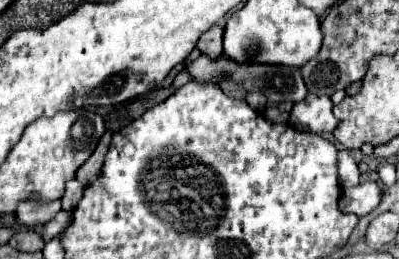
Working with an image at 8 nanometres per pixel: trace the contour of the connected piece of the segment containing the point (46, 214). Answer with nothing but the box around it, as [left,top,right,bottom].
[17,201,61,225]

